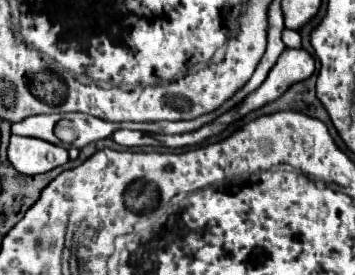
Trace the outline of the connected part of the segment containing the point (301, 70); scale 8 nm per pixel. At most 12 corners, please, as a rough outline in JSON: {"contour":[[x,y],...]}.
{"contour":[[286,49],[254,93],[194,133],[150,135],[122,129],[122,147],[200,145],[230,123],[282,97],[308,79],[316,61],[304,49]]}

